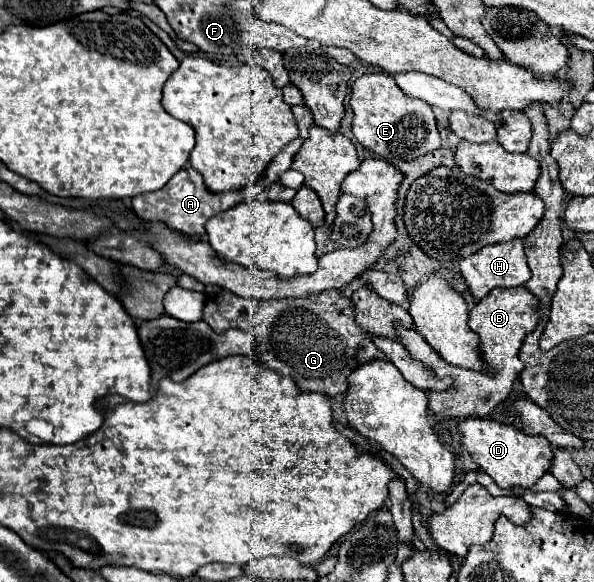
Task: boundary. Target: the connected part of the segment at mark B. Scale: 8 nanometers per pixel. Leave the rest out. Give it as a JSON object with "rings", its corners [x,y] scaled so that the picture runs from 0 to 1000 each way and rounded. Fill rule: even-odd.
{"rings":[[[886,493],[832,497],[825,507],[808,514],[801,521],[801,527],[791,534],[788,558],[808,582],[808,610],[811,610],[811,620],[818,624],[818,641],[778,634],[778,631],[758,631],[741,610],[734,610],[734,603],[697,565],[667,558],[673,589],[690,603],[690,610],[700,620],[714,624],[724,637],[731,637],[734,648],[761,648],[764,651],[764,658],[744,675],[721,672],[721,686],[724,686],[721,703],[731,710],[734,723],[822,716],[859,679],[862,658],[879,637],[879,620],[872,617],[875,593],[879,593],[882,579],[906,558],[906,517],[902,517],[902,510],[896,510],[886,500]]]}

